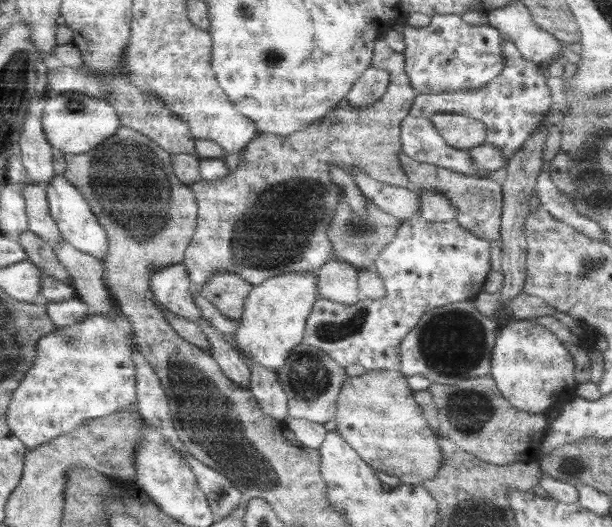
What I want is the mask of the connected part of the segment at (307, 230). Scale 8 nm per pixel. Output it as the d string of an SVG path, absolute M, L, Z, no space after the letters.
M384 39L376 41L371 66L387 70L390 76L388 90L370 107L349 105L342 100L332 108L326 117L312 122L304 130L277 135L259 132L242 152L242 161L235 171L221 179L202 180L190 184L198 205L198 220L195 233L185 250L183 265L188 271L190 282L197 288L204 286L217 270L229 270L252 286L258 286L267 278L284 272L313 272L325 262L338 258L326 234L340 198L341 186L332 182L330 165L350 170L356 168L378 182L402 188L411 187L400 166L402 140L400 124L409 115L417 94L410 86L405 71L405 56L394 52Z

